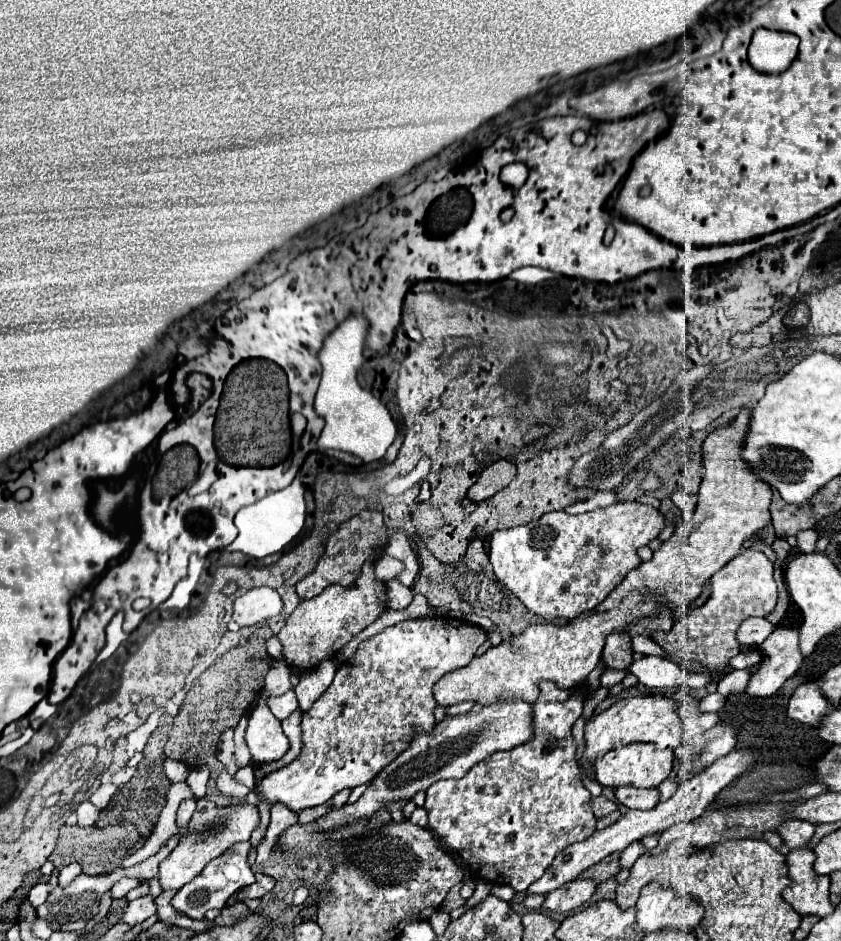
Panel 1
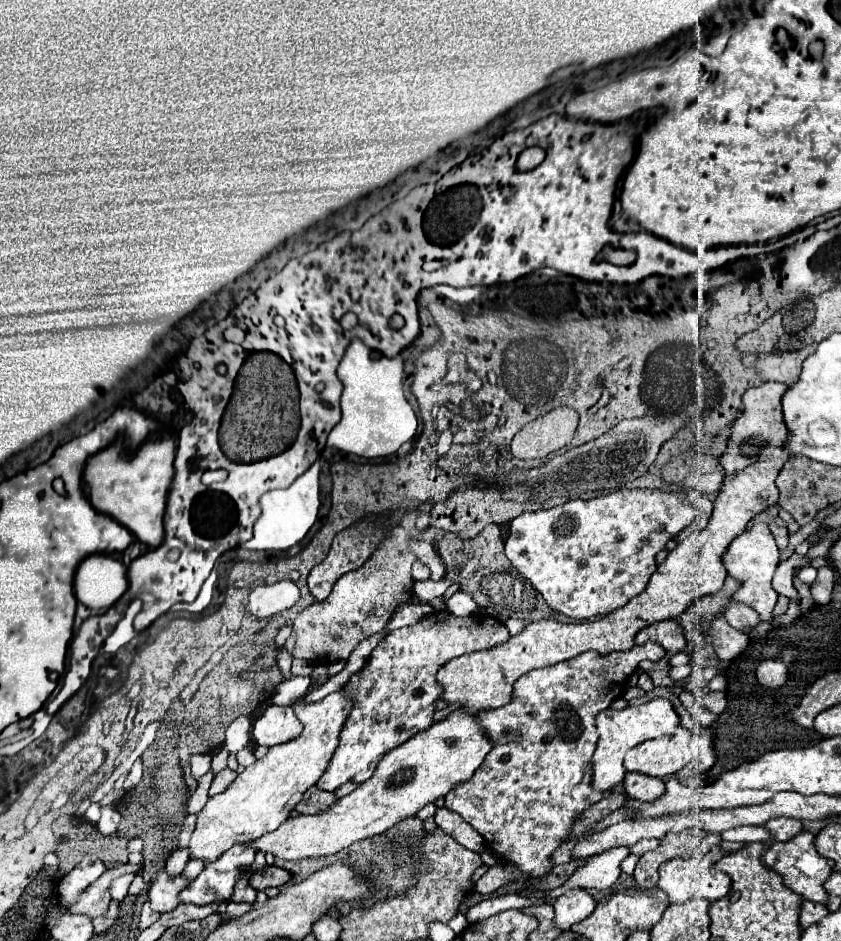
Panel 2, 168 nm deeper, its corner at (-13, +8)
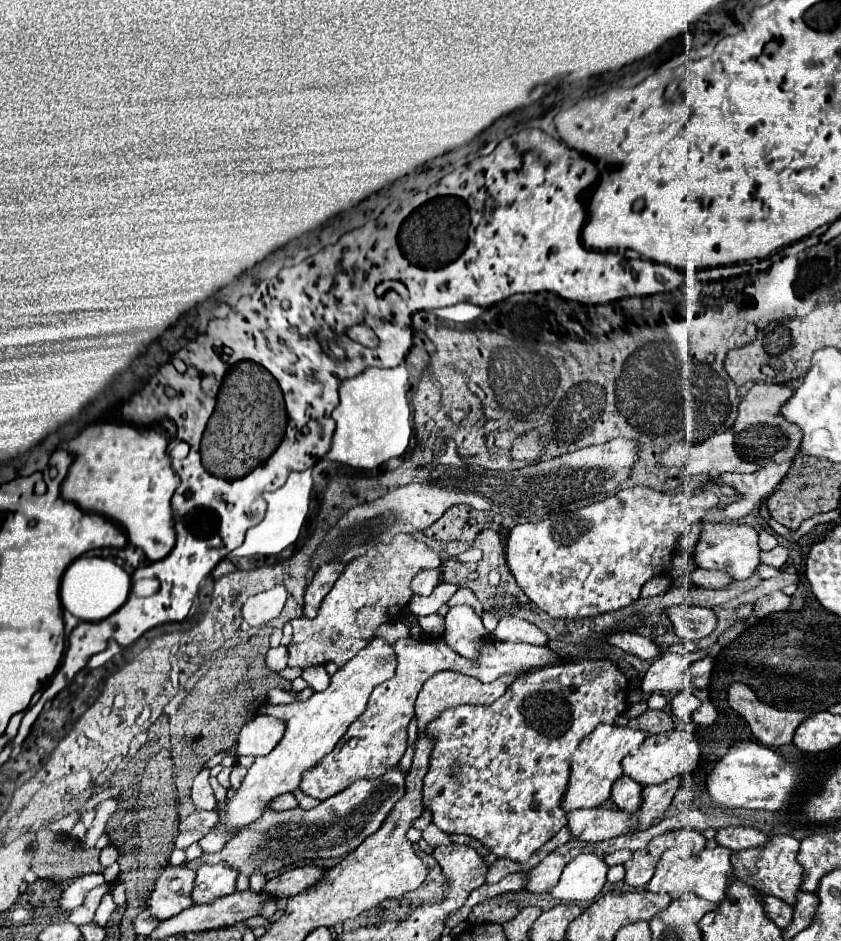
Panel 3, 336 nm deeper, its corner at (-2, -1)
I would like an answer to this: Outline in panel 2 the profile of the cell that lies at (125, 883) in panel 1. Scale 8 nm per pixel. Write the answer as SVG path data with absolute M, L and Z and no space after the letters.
M125 874L125 876L121 876L121 878L111 882L111 898L115 902L121 902L127 896L127 888L129 888L133 878L135 878L135 874Z

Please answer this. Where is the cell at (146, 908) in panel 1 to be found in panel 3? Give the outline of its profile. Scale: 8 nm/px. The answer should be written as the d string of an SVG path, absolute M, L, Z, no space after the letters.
M168 865L148 897L148 911L152 913L152 917L162 921L188 909L192 905L192 901L188 901L192 885L194 885L192 869Z

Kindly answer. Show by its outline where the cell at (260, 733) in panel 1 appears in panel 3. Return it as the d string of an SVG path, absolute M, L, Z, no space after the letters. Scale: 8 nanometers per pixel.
M256 715L250 719L238 737L236 753L238 755L268 755L276 743L284 737L282 721L270 715Z

